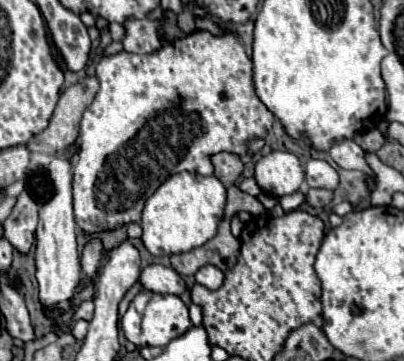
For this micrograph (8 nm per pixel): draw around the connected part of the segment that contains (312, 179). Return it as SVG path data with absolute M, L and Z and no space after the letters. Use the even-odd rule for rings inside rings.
M310 160L306 164L306 182L312 188L336 190L336 186L338 186L338 172L324 160Z

